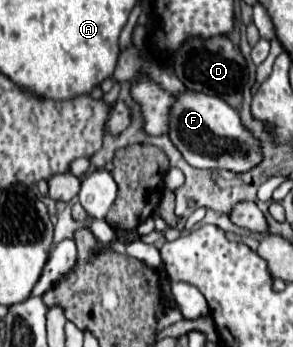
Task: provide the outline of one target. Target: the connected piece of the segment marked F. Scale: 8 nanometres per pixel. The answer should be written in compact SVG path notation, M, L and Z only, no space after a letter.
M194 91L178 93L170 111L168 137L178 147L182 157L198 169L226 169L230 173L242 175L256 169L264 159L260 139L256 139L252 131L242 125L242 119L234 107L214 95Z

